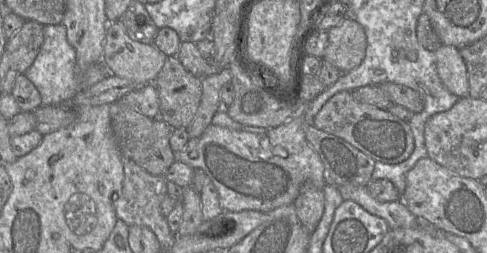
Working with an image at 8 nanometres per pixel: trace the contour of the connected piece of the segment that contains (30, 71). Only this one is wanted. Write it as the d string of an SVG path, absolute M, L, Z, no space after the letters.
M60 23L44 26L44 41L31 66L24 72L41 95L42 105L67 103L81 89L89 88L107 76L113 75L102 62L91 65L82 75L81 81L76 75L76 52L67 40L65 26Z

